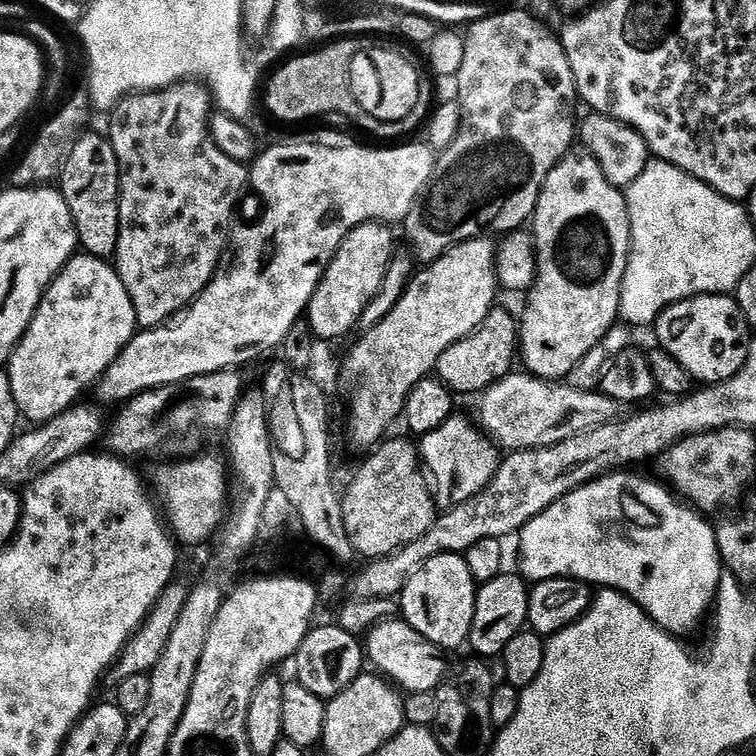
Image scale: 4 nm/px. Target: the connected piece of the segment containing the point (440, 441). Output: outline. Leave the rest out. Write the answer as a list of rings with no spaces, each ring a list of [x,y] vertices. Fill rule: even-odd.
[[[454,414],[438,430],[419,437],[418,455],[434,485],[437,509],[447,510],[474,498],[492,481],[502,459],[501,449],[483,428]]]

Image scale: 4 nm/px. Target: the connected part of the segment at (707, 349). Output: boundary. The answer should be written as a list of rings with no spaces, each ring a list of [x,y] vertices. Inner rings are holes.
[[[731,295],[695,296],[689,300],[671,304],[656,319],[654,331],[656,331],[657,338],[660,339],[659,347],[670,353],[688,371],[693,381],[700,383],[701,380],[701,385],[721,384],[724,380],[734,378],[742,369],[743,363],[746,362],[750,325]]]

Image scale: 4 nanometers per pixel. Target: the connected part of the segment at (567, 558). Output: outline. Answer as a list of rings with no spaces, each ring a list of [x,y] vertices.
[[[613,470],[575,488],[520,529],[523,571],[532,578],[549,580],[566,575],[589,586],[623,592],[660,628],[673,634],[692,632],[707,612],[709,615],[720,591],[722,561],[715,527],[708,525],[697,509],[677,499],[663,483],[655,484],[650,477],[634,471],[638,470]]]

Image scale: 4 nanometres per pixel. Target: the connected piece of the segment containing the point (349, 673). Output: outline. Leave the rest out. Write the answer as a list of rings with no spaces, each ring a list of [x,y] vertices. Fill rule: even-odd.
[[[330,622],[321,628],[320,625],[314,626],[308,631],[302,646],[298,646],[296,651],[295,664],[295,679],[299,680],[302,686],[306,686],[310,694],[327,702],[342,694],[342,690],[346,690],[346,686],[354,683],[365,671],[366,648],[359,635],[348,633],[336,622]]]

